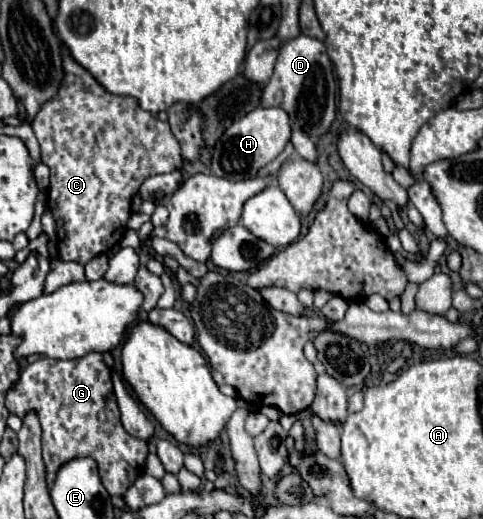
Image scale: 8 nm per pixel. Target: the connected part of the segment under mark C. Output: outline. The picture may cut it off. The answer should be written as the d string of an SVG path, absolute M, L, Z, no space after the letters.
M63 49L63 67L67 67L67 79L63 79L63 87L59 89L59 95L51 103L43 105L43 111L39 111L39 115L35 115L35 123L31 123L31 127L35 131L35 137L37 137L39 145L41 145L41 161L51 169L51 177L49 177L51 185L49 185L49 191L47 191L47 205L49 205L49 209L53 213L55 223L57 223L57 251L59 251L59 259L63 259L63 261L77 261L77 263L85 265L89 259L93 259L95 255L107 253L109 249L113 249L113 245L117 245L123 239L123 235L125 235L123 229L127 229L127 219L131 215L131 199L137 195L137 191L143 185L143 181L153 177L153 175L171 173L175 169L181 169L183 167L183 159L179 155L179 143L171 135L169 123L155 119L149 111L143 111L133 97L113 95L113 99L111 99L111 93L107 93L93 79L93 75L87 69L83 69L79 63L75 63L65 49Z

